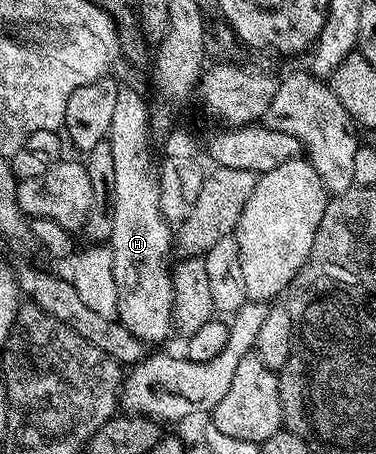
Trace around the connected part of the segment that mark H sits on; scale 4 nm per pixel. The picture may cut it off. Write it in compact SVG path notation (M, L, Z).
M127 86L121 87L118 94L118 102L114 105L114 119L110 122L110 130L108 131L107 142L110 151L114 157L114 230L112 231L112 239L110 247L114 254L114 282L118 285L118 319L122 326L126 326L126 330L130 330L130 334L134 334L134 338L138 338L146 346L152 344L160 344L169 335L173 335L172 327L172 307L174 306L174 294L172 293L172 268L168 264L168 255L174 252L174 228L164 219L162 214L162 206L160 205L160 169L157 160L154 160L152 154L152 139L154 133L150 123L150 104L144 101L138 93Z

